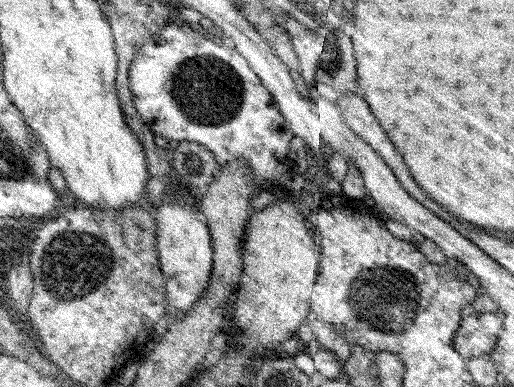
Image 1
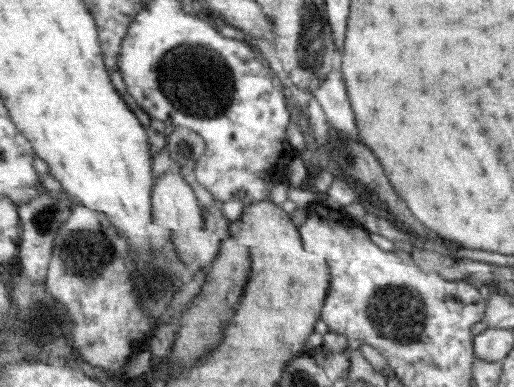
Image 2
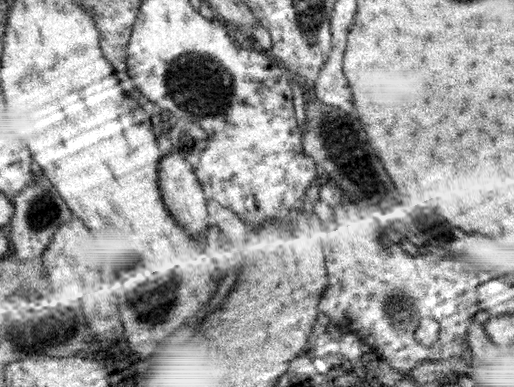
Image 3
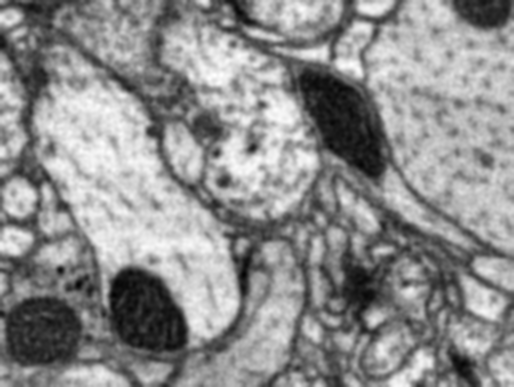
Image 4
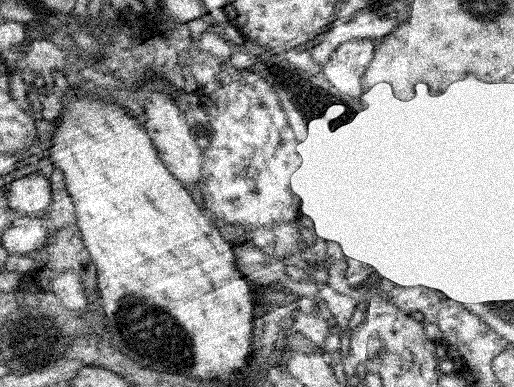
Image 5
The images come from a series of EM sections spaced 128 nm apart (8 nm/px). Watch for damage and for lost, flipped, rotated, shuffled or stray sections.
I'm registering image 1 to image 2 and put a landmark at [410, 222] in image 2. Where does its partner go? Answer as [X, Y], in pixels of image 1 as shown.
[422, 209]

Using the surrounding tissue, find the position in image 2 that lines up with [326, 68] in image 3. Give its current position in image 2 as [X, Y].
[322, 64]

